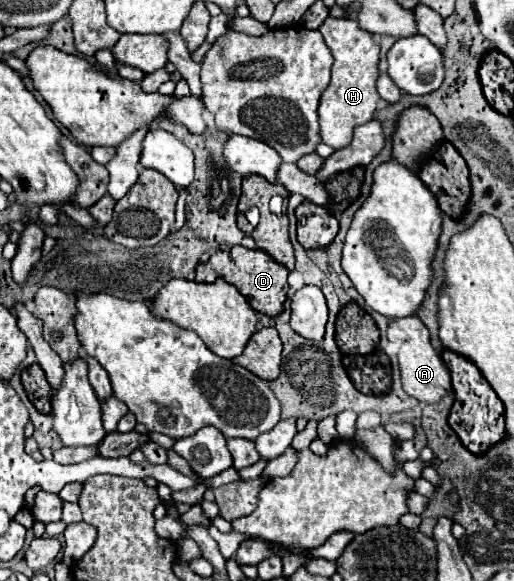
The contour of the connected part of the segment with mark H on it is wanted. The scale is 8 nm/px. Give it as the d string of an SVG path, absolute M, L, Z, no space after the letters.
M328 16L324 24L318 28L324 36L326 46L334 56L332 80L328 88L322 92L318 106L318 122L320 122L320 138L324 144L334 150L348 146L352 140L352 132L356 126L366 124L374 118L376 104L380 100L376 92L378 80L378 52L380 46L374 44L372 34L362 30L356 20L350 18L332 18Z

